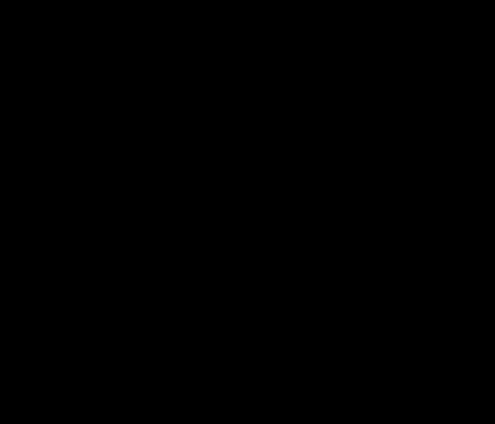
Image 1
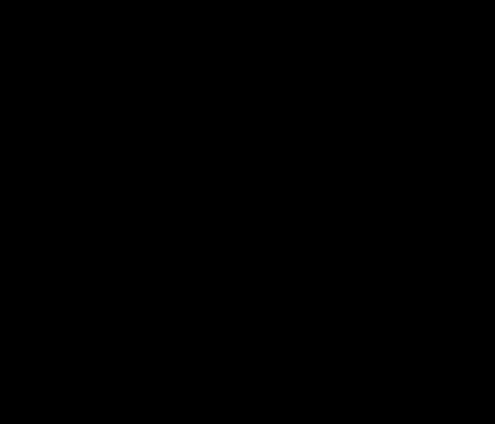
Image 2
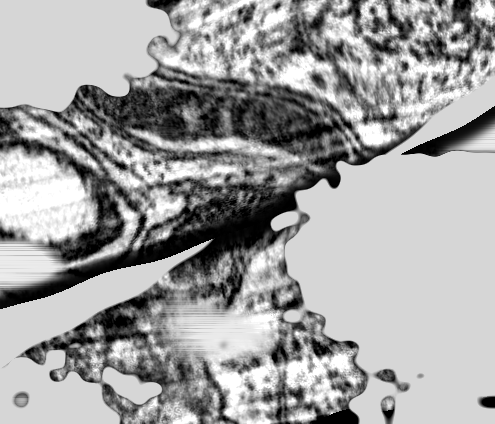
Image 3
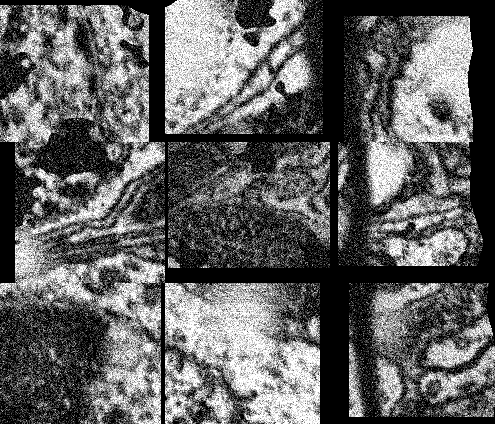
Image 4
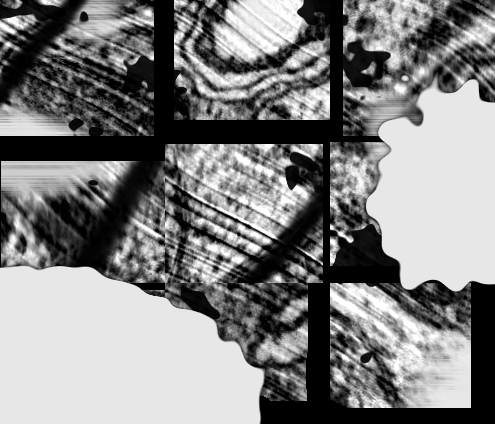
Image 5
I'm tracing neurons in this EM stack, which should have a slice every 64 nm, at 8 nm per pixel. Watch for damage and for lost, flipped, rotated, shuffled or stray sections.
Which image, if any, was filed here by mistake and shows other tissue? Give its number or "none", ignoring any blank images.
none

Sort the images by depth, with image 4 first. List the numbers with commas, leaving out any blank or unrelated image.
4, 5, 3

